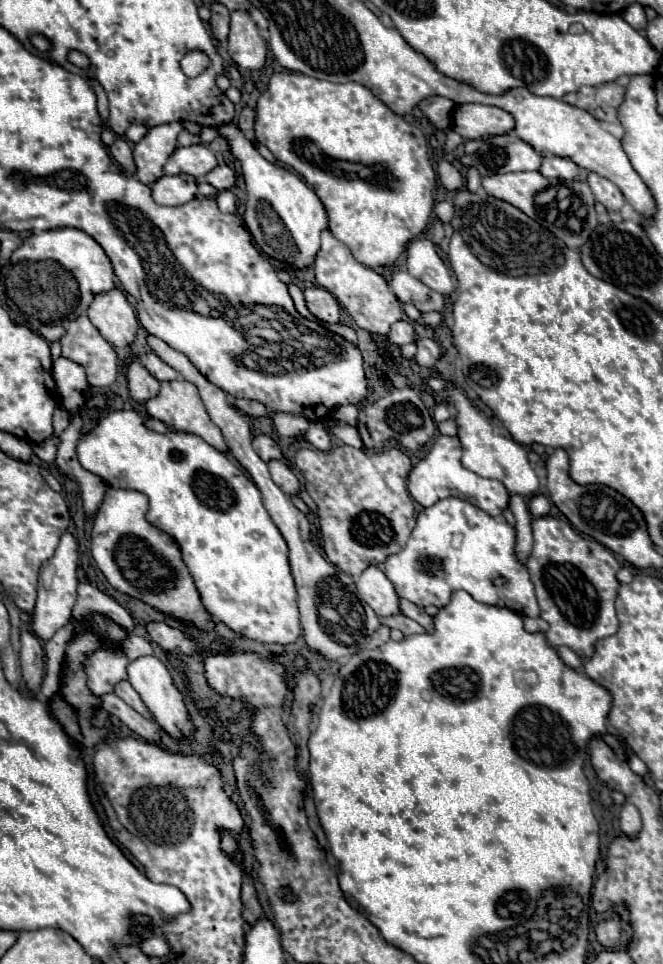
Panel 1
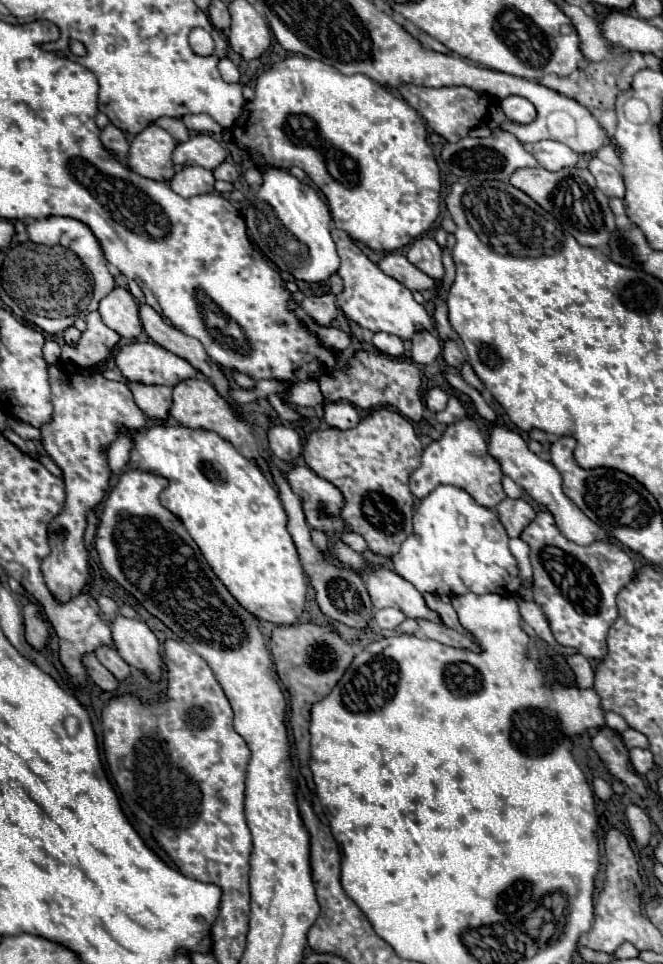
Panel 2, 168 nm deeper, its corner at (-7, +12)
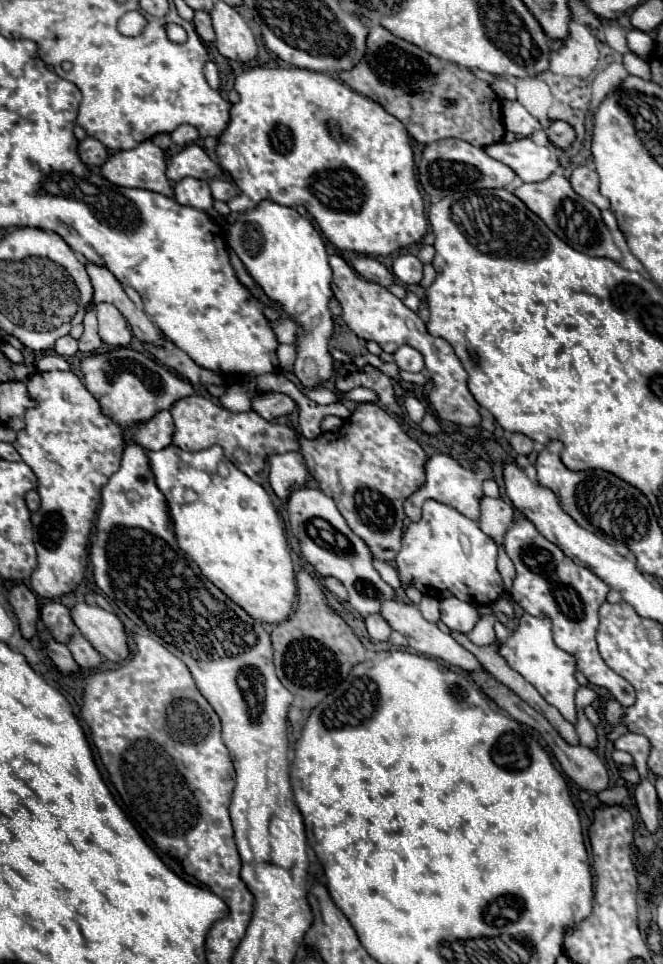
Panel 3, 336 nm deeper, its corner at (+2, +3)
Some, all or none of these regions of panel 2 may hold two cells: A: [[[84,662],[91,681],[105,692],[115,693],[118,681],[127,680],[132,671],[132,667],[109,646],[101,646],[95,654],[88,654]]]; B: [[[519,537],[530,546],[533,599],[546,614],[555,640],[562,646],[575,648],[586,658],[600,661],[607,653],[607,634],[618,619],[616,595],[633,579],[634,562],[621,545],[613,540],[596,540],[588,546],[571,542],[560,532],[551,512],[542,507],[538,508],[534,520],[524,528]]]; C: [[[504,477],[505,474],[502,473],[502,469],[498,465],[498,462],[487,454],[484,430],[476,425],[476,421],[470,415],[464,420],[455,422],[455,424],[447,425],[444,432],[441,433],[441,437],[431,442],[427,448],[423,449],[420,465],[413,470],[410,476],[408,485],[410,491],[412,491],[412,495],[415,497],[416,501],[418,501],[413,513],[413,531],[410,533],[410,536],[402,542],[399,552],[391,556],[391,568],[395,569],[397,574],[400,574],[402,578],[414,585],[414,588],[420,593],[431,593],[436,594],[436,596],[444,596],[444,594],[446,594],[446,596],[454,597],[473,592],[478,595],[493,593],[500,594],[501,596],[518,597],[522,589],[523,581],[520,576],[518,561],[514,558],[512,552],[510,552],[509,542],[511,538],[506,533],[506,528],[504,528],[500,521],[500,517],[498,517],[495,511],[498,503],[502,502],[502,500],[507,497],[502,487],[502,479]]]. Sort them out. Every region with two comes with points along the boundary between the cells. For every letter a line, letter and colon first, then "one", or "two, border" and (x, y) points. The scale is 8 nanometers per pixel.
A: two, border (95, 654), (95, 657), (119, 680)
B: one
C: two, border (418, 501), (437, 485), (451, 484), (464, 489), (478, 503), (494, 509)

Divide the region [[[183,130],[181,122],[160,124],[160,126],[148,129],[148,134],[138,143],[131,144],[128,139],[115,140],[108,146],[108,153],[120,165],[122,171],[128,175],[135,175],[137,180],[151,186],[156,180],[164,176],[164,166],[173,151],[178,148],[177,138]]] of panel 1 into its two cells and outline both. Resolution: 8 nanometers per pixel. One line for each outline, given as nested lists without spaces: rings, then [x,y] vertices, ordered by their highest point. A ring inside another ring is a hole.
[[[168,122],[148,129],[148,134],[132,147],[137,180],[151,186],[164,176],[164,166],[178,148],[177,138],[183,131],[181,122]]]
[[[115,140],[108,146],[108,153],[112,159],[120,165],[122,171],[128,173],[128,175],[134,175],[136,172],[135,161],[133,158],[133,151],[132,151],[133,144],[126,140]]]

